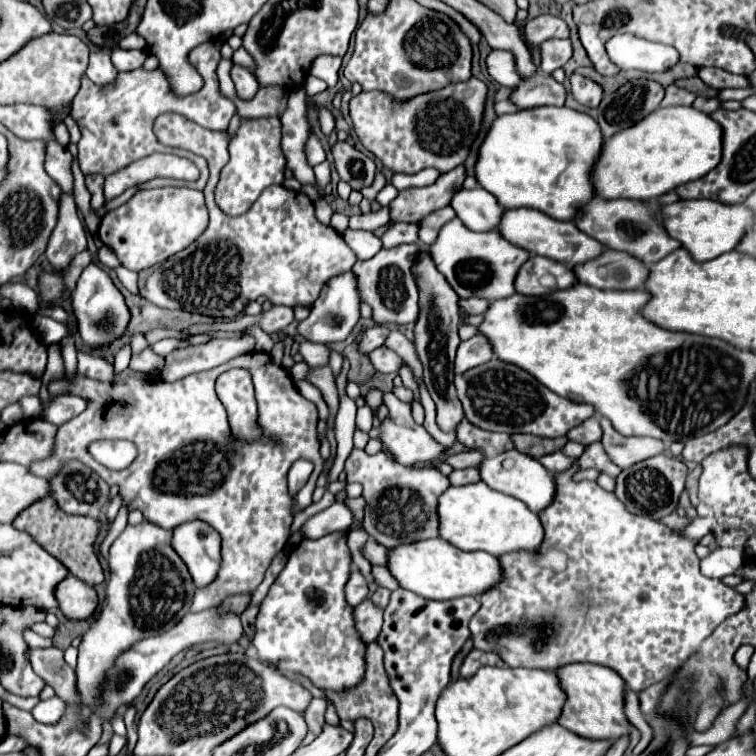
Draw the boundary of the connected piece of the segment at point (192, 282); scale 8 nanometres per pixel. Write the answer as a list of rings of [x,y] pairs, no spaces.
[[[161,114],[155,122],[161,144],[191,150],[209,164],[209,180],[203,190],[209,208],[209,226],[181,254],[141,272],[139,290],[149,302],[169,308],[199,312],[211,318],[233,318],[243,314],[245,304],[259,296],[271,296],[275,305],[311,308],[321,288],[335,276],[349,272],[355,254],[339,232],[323,226],[315,218],[313,202],[307,194],[269,186],[243,216],[227,216],[213,200],[213,190],[221,168],[229,162],[229,138],[225,132],[211,132],[179,114]]]

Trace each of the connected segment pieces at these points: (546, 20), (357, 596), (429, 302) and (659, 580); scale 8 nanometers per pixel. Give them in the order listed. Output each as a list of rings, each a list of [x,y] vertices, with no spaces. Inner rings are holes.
[[[543,14],[543,16],[537,16],[533,20],[527,20],[525,36],[529,42],[541,44],[541,42],[551,40],[551,38],[569,38],[569,28],[561,18]]]
[[[353,566],[351,568],[351,574],[349,574],[349,580],[345,584],[345,600],[349,606],[357,606],[365,600],[369,588],[367,588],[367,580],[361,576],[361,572]]]
[[[421,250],[419,254],[419,262],[417,262],[417,270],[413,270],[417,274],[417,284],[421,288],[421,314],[419,320],[415,324],[415,346],[417,346],[417,354],[423,362],[423,376],[425,376],[425,384],[431,392],[431,398],[437,404],[437,424],[443,432],[451,432],[453,426],[457,426],[457,422],[463,418],[463,408],[461,402],[457,398],[457,390],[453,384],[453,362],[455,362],[455,352],[459,346],[459,298],[457,294],[453,294],[453,288],[445,282],[445,278],[441,278],[441,274],[437,274],[437,268],[433,266],[433,260],[429,258],[427,250]]]
[[[569,466],[563,472],[555,472],[555,498],[553,502],[541,510],[537,516],[543,524],[545,530],[545,538],[541,544],[541,554],[549,552],[549,550],[561,550],[567,554],[567,568],[565,570],[551,570],[551,568],[543,568],[535,562],[533,554],[527,550],[519,550],[519,552],[509,552],[499,556],[499,564],[501,564],[501,582],[493,588],[489,588],[487,592],[483,592],[479,596],[481,600],[481,608],[479,612],[473,616],[469,630],[471,630],[471,640],[475,644],[475,648],[485,650],[485,652],[495,652],[501,656],[501,660],[509,666],[509,668],[539,668],[539,670],[557,670],[565,664],[573,664],[573,662],[591,662],[591,664],[601,664],[607,666],[611,670],[615,670],[625,686],[633,692],[641,692],[651,684],[657,684],[661,680],[665,680],[669,674],[673,674],[673,670],[677,670],[677,666],[681,666],[681,662],[685,662],[685,658],[689,658],[689,654],[693,654],[693,650],[697,650],[697,646],[701,644],[703,638],[707,638],[729,614],[733,614],[735,610],[741,610],[743,606],[743,596],[737,594],[733,588],[725,586],[719,580],[711,580],[705,578],[699,572],[699,558],[695,554],[695,546],[697,542],[693,540],[685,540],[681,536],[677,536],[673,530],[669,530],[665,524],[653,520],[653,518],[645,518],[645,516],[633,516],[625,504],[613,494],[603,490],[599,484],[589,482],[589,480],[581,480],[581,482],[573,482],[573,466]]]

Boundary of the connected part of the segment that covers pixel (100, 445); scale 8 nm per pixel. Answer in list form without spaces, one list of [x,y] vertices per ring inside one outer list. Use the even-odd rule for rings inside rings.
[[[99,440],[89,446],[91,456],[111,470],[121,470],[129,466],[135,458],[137,448],[127,440]]]

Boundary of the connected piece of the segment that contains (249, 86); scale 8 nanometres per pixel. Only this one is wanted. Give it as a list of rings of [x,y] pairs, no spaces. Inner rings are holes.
[[[233,62],[233,68],[231,68],[231,80],[233,80],[235,88],[237,88],[237,94],[239,94],[241,98],[245,98],[245,100],[253,98],[255,92],[259,90],[257,80],[253,78],[253,74],[251,74],[245,66],[239,66],[239,64],[235,64],[235,62]]]

